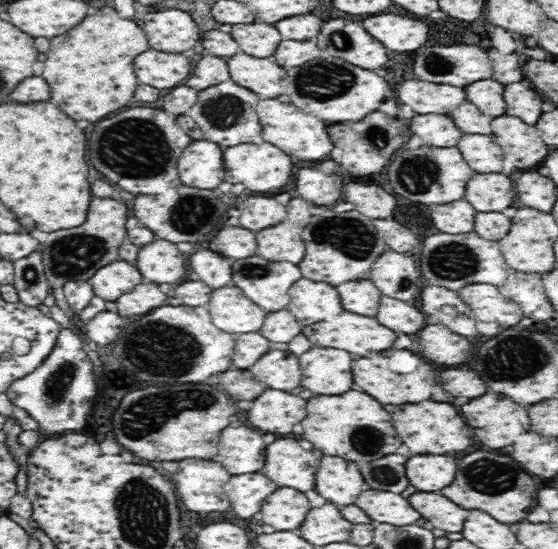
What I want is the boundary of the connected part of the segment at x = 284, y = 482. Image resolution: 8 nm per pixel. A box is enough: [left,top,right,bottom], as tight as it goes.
[260,438,319,492]

